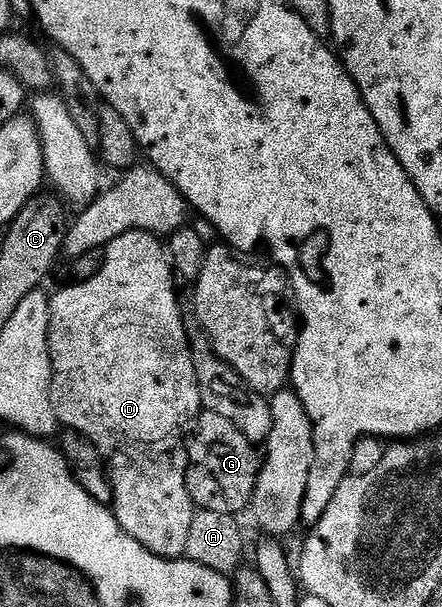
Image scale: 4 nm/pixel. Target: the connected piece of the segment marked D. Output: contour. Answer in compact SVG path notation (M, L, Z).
M136 229L115 238L105 246L105 262L101 270L91 279L78 285L65 285L49 298L51 307L51 327L49 328L49 350L53 364L53 406L57 412L57 420L66 430L81 433L101 452L107 462L107 476L113 485L113 513L117 516L119 527L135 539L135 543L143 543L147 551L160 557L181 559L186 556L187 539L190 538L191 523L195 506L189 488L189 454L186 449L187 430L194 424L195 418L202 412L203 406L199 395L199 383L195 379L195 363L191 348L190 330L185 330L185 321L181 318L181 305L177 302L177 285L173 267L162 238L155 233L144 233Z

